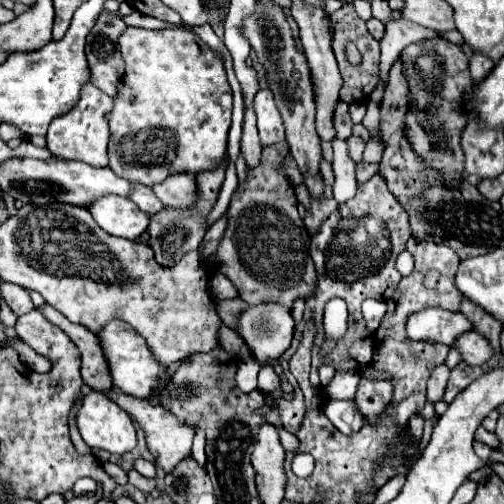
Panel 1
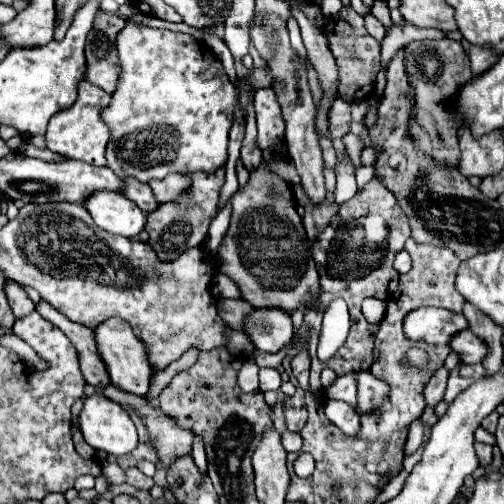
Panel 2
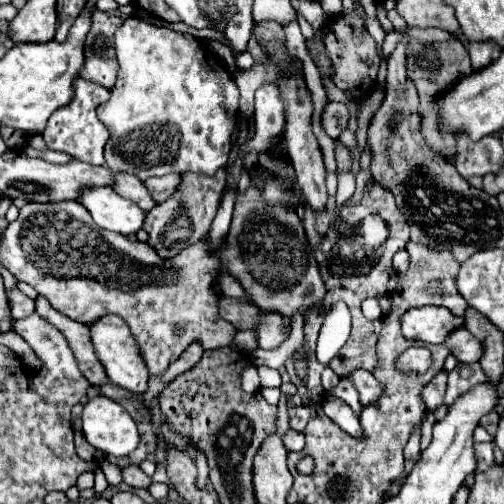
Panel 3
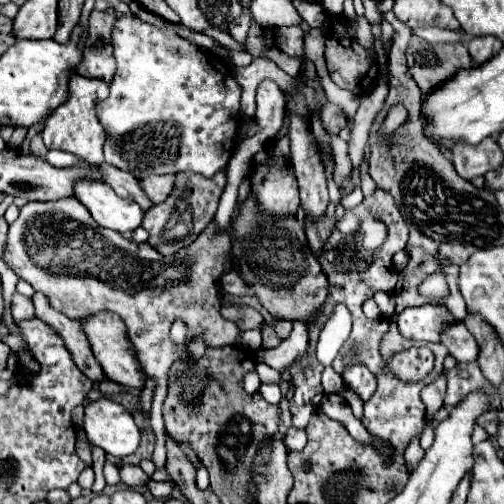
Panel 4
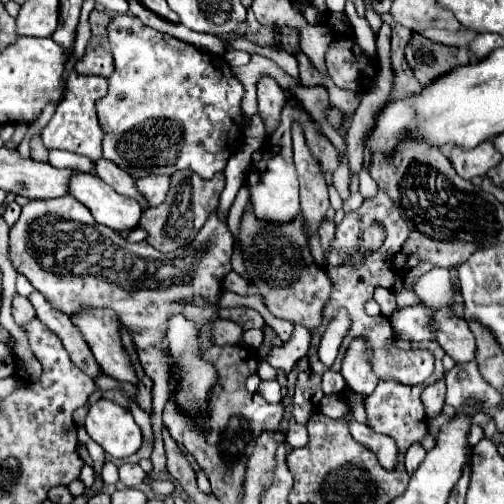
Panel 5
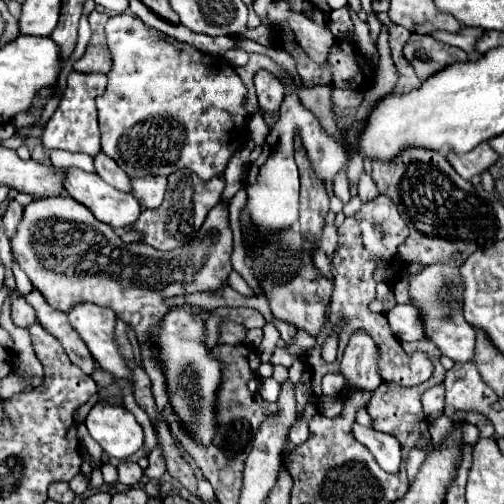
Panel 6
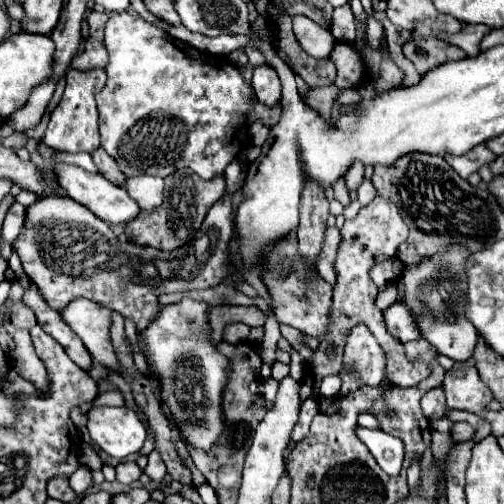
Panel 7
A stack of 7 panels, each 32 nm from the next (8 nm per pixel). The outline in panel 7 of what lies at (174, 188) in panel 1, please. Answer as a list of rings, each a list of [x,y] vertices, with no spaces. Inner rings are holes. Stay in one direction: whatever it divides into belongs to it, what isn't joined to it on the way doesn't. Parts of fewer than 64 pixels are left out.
[[[138,176],[126,180],[126,192],[136,200],[142,212],[152,212],[162,204],[164,180],[154,176]]]

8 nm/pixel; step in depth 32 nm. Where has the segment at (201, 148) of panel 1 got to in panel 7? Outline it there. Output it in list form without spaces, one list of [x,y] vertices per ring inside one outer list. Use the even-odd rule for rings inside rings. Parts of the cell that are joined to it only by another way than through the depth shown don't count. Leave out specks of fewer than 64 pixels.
[[[118,12],[106,22],[104,44],[110,58],[106,66],[108,80],[106,86],[96,92],[102,148],[116,160],[120,172],[128,178],[142,174],[166,178],[178,168],[192,168],[204,180],[224,176],[226,166],[250,146],[250,126],[262,120],[264,126],[272,128],[280,120],[282,107],[258,102],[252,84],[240,74],[230,58],[200,52],[182,40],[170,38],[172,36],[160,32],[132,12]]]

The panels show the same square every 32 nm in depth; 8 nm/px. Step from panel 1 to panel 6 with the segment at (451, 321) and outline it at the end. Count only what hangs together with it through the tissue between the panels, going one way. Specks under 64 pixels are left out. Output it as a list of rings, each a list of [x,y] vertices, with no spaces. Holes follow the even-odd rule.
[[[396,304],[392,310],[386,312],[386,320],[390,324],[392,334],[396,338],[400,338],[402,342],[426,338],[424,328],[420,324],[420,312],[416,312],[416,308],[412,308],[410,304],[406,304],[406,306]]]

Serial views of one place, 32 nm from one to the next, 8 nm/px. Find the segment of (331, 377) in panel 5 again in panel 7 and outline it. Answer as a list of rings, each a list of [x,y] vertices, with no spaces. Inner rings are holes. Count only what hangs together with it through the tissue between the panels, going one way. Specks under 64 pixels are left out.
[[[326,376],[320,384],[320,398],[334,398],[340,390],[340,376]]]

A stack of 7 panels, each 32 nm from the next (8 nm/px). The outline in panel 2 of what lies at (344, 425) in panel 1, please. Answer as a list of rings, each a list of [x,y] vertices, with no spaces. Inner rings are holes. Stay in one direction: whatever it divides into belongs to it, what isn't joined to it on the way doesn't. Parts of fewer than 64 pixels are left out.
[[[326,400],[324,406],[326,416],[332,424],[336,424],[344,434],[356,436],[360,432],[360,414],[342,400]]]

